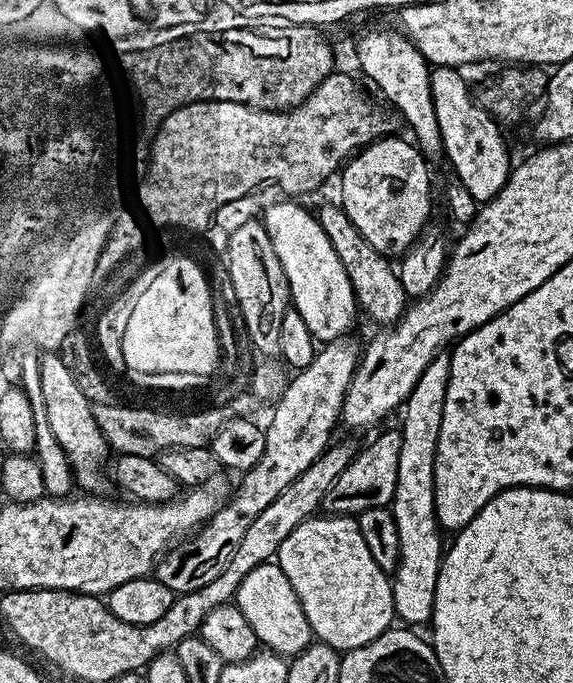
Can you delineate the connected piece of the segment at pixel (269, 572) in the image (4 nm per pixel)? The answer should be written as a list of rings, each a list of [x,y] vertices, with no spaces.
[[[279,563],[254,566],[254,570],[250,570],[246,578],[242,578],[242,586],[238,586],[234,602],[242,610],[242,614],[246,614],[246,622],[250,622],[257,641],[265,649],[285,658],[293,658],[313,643],[312,627],[310,622],[306,622],[302,602],[298,602],[298,594],[294,594],[294,586],[290,586],[290,578],[286,578]]]

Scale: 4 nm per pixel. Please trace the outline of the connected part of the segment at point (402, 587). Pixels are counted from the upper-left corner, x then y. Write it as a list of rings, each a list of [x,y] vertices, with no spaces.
[[[442,351],[422,370],[422,378],[410,390],[402,405],[404,421],[398,425],[400,449],[398,450],[398,482],[390,505],[394,522],[398,526],[400,561],[391,573],[394,610],[405,625],[427,625],[432,619],[434,594],[438,586],[440,561],[446,551],[440,545],[442,529],[436,520],[434,506],[434,458],[438,450],[438,430],[442,430],[442,410],[446,406],[446,386],[450,382],[451,355]]]

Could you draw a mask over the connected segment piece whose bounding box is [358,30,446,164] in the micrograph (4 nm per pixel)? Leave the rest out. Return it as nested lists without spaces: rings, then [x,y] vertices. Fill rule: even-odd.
[[[380,30],[364,35],[358,42],[358,62],[387,100],[402,112],[403,118],[412,128],[414,142],[424,160],[429,164],[442,162],[446,155],[434,111],[430,66],[407,36],[396,30],[391,31]]]

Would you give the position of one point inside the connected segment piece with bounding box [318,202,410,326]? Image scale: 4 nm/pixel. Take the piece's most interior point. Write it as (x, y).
(375, 281)

